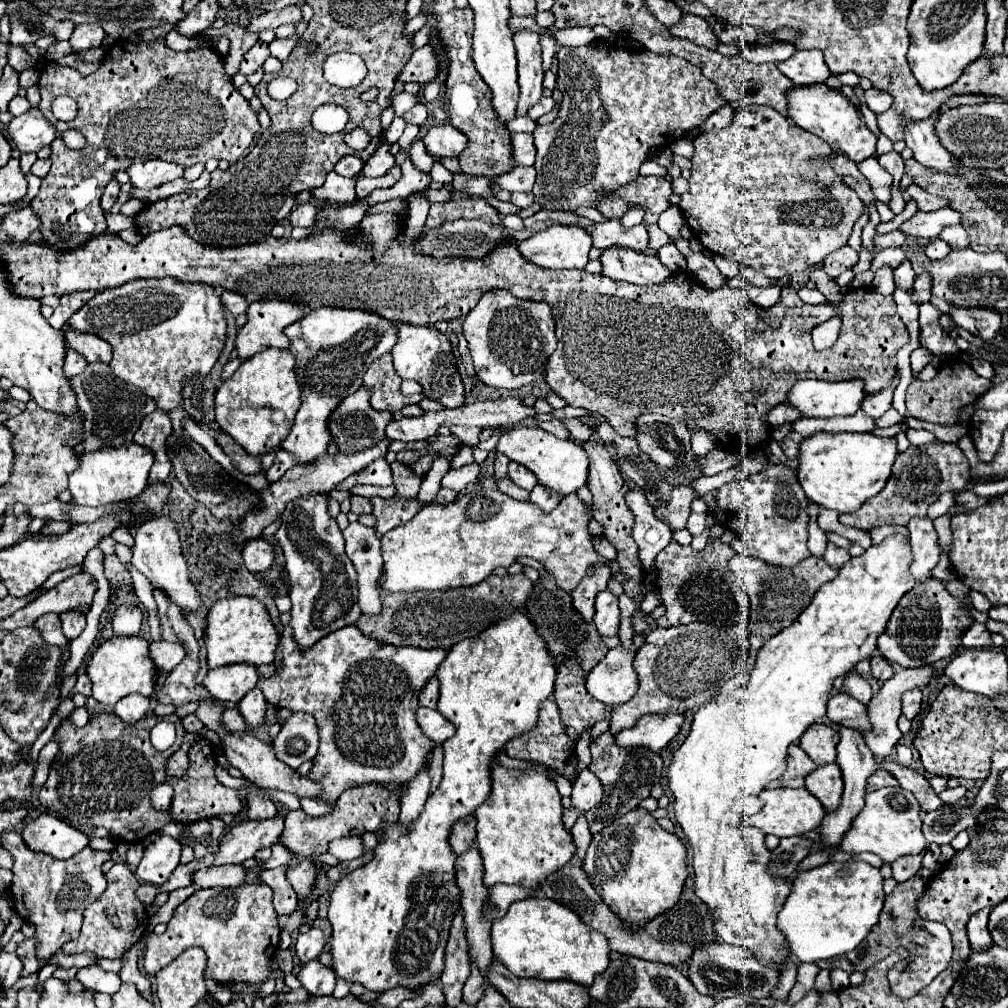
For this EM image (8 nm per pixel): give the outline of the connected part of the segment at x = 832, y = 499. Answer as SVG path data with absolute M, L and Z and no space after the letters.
M816 433L800 445L798 481L810 501L838 513L852 513L884 489L896 455L894 437L876 437L872 433Z

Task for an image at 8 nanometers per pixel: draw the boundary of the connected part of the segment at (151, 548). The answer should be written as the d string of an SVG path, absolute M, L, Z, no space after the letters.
M158 515L156 519L140 525L140 529L134 535L136 545L132 547L132 565L148 577L148 581L162 589L170 601L174 601L178 607L182 609L198 609L200 607L200 595L196 593L196 587L192 587L192 583L188 581L188 573L186 573L186 561L182 555L182 545L180 545L180 537L178 537L178 525L170 519L170 515Z

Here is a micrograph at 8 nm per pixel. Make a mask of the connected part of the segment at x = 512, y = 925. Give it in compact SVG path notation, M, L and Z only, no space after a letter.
M546 897L512 903L510 911L492 925L492 949L494 957L518 977L566 979L584 987L592 987L594 977L610 965L608 939L590 925L584 925L564 905Z

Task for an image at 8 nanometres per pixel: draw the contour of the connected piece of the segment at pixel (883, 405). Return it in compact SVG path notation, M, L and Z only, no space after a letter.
M896 373L896 377L894 377L882 391L878 391L878 393L874 393L874 395L868 395L868 397L864 399L862 409L864 409L868 415L872 415L874 419L882 417L882 415L892 407L892 395L894 395L894 389L898 387L898 383L900 383L900 375Z

